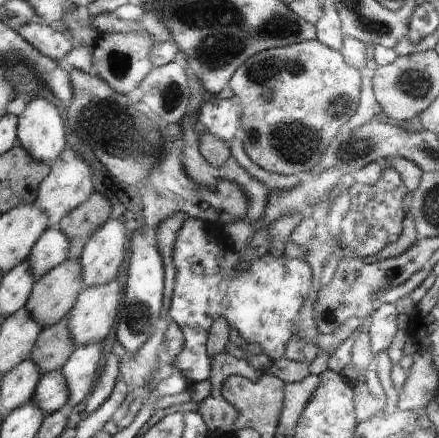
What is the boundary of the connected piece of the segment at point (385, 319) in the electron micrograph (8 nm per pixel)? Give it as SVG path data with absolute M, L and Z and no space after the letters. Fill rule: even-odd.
M375 300L372 306L374 308L369 317L371 323L367 332L371 338L371 351L375 357L393 341L397 331L397 313L394 304L387 301Z

